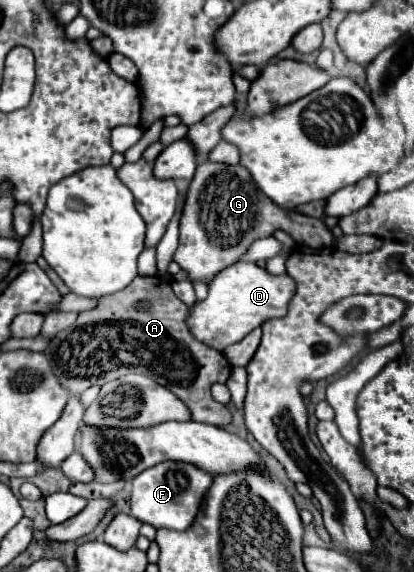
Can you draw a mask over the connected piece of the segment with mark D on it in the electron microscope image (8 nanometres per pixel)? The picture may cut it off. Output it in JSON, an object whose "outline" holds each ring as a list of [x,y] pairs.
{"outline":[[[238,261],[212,279],[208,297],[190,309],[188,327],[194,337],[198,337],[198,341],[210,345],[216,351],[224,351],[228,345],[238,343],[264,321],[284,317],[294,293],[296,283],[290,275],[272,275],[256,263]]]}

